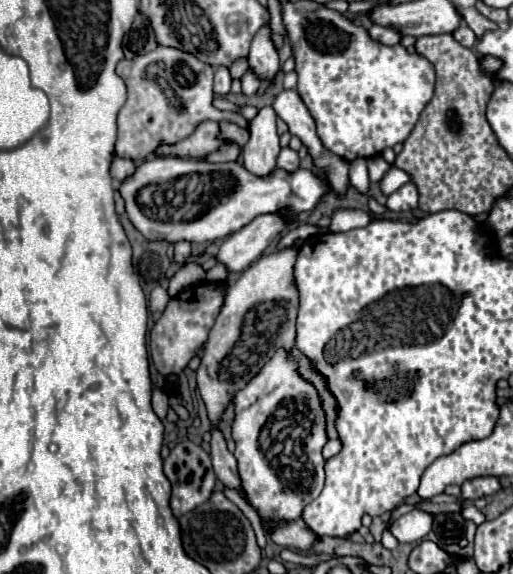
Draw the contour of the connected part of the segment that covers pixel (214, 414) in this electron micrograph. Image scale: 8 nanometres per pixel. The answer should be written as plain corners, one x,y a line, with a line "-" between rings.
297,246
283,248
273,254
263,254
257,262
243,270
241,278
227,288
225,304
209,332
209,340
201,356
197,386
211,420
211,460
217,478
229,488
239,490
239,474
235,456
229,452
223,432
219,430
219,420
225,408
233,404
235,394
261,372
261,368
275,356
279,348
285,352
293,350
295,320
299,310
299,290
293,276
297,256

